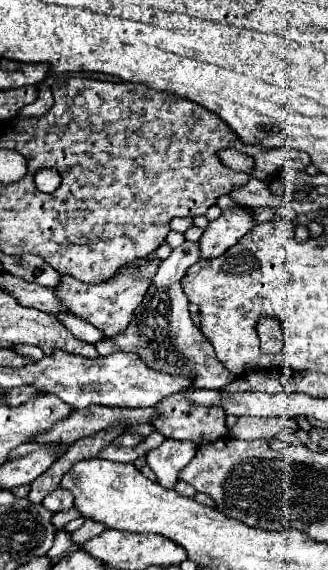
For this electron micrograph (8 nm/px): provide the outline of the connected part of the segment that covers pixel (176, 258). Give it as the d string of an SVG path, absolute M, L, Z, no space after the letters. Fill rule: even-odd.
M184 241L178 249L170 253L168 259L164 259L156 275L152 277L152 283L142 299L142 303L134 309L132 323L126 327L126 331L104 337L100 343L96 343L96 351L100 355L112 355L116 351L136 353L140 355L148 367L172 375L194 375L194 387L200 389L222 389L224 385L232 383L240 375L228 371L218 361L212 345L206 341L202 331L194 327L188 311L188 297L182 291L180 279L186 275L188 267L192 267L200 259L200 247L198 243Z

